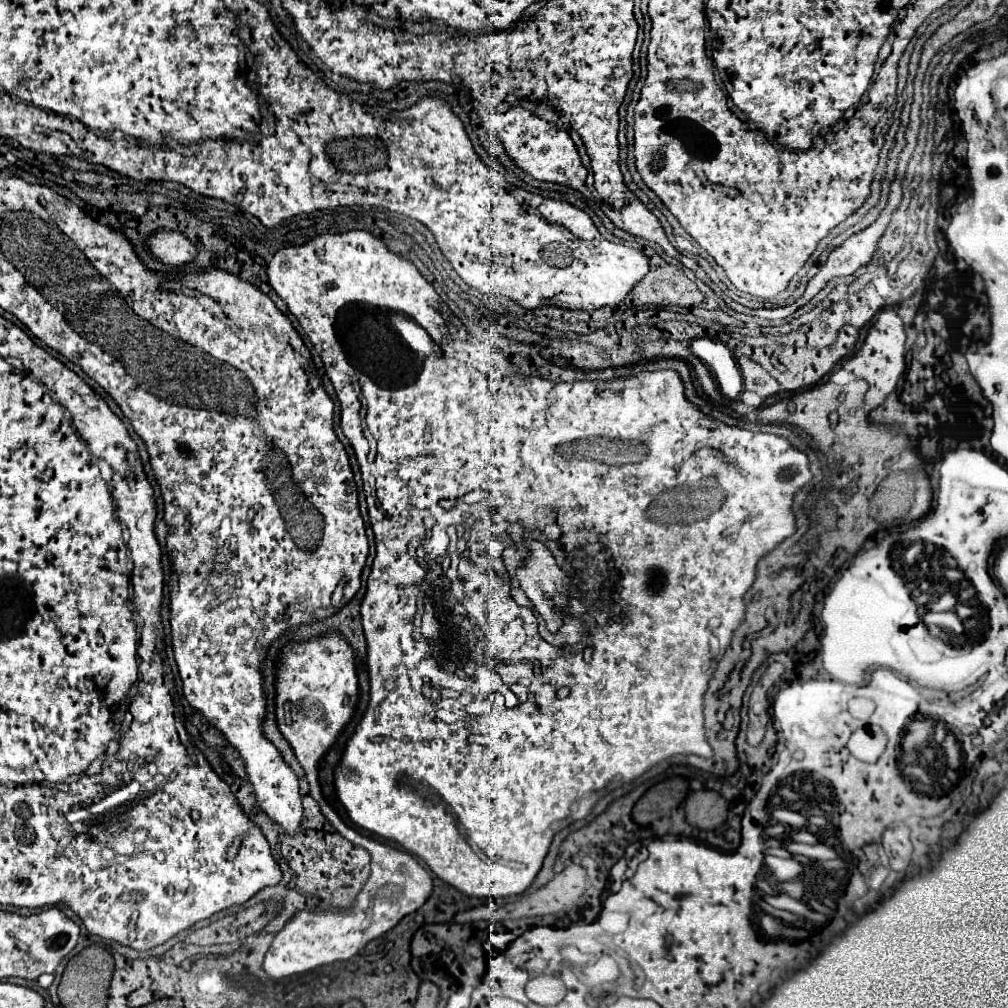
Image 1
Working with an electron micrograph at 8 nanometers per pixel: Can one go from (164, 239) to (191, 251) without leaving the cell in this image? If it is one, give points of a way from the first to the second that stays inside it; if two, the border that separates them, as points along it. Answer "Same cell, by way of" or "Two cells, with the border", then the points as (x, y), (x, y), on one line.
Same cell, by way of (181, 240)

